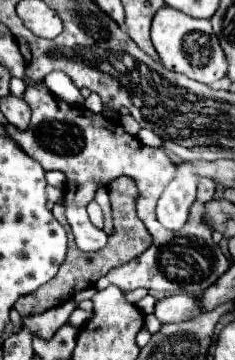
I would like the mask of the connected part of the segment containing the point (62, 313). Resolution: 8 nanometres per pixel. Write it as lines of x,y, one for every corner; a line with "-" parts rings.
70,299
68,303
56,307
56,309
48,309
40,315
32,315
32,317
24,317
24,327
32,333
38,335
40,339
52,339
54,333
68,321
68,317
72,315
72,311
76,309
76,301

